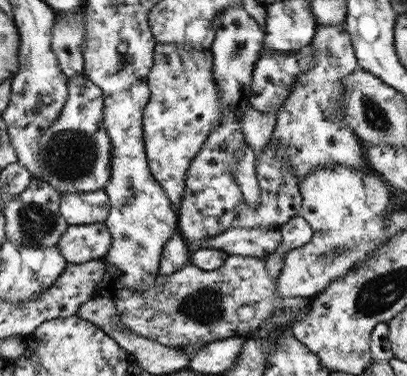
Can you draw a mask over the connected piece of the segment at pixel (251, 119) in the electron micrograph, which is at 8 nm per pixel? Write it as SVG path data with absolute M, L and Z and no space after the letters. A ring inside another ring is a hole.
M250 106L243 115L243 136L253 148L255 156L259 157L261 150L272 140L275 125L277 125L277 112L261 113Z

